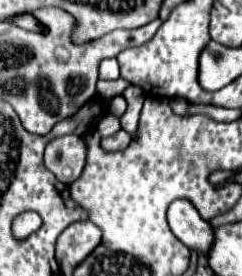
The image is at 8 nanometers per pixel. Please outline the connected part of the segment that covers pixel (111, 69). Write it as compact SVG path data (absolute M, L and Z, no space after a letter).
M107 58L99 64L99 78L101 80L117 80L119 78L119 64L115 58Z

